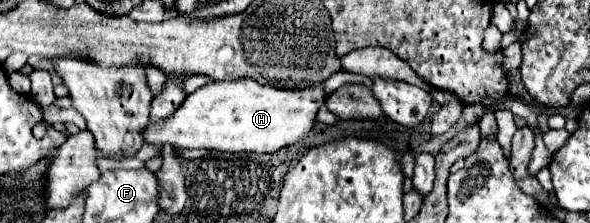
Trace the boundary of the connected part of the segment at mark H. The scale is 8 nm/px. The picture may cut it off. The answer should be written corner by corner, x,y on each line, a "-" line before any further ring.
243,78
243,80
235,80
235,82
209,82
201,88
197,88
195,92
191,92
171,116
167,116
163,120
149,122
141,130
141,136
143,136
145,144
157,146
157,148
171,144
173,148
189,148
189,150
205,148
209,151
231,154
273,153
283,146
295,144
301,136
305,136
311,130
317,110
323,106
325,96
327,96
327,92
323,92
321,84
305,88
305,90
283,90
283,88
275,88
275,86
257,84
251,78

